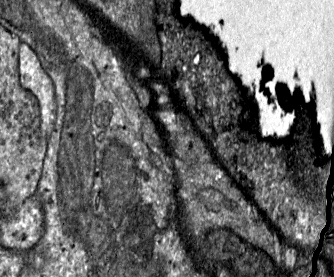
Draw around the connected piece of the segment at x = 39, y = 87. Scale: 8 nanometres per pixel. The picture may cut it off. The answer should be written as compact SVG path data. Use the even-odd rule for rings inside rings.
M20 42L18 50L19 83L38 100L40 109L40 131L49 138L54 126L56 101L50 76L44 71L36 53L30 46Z

